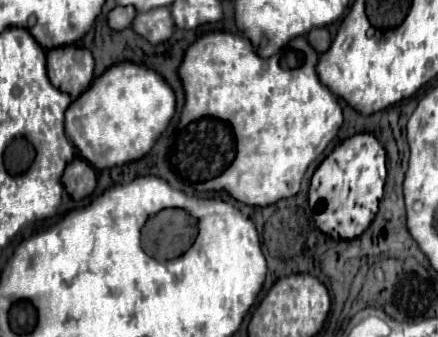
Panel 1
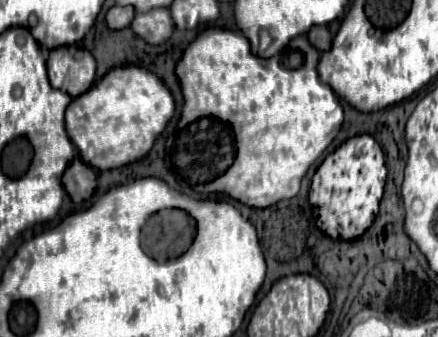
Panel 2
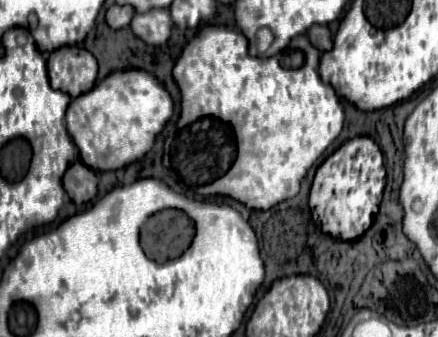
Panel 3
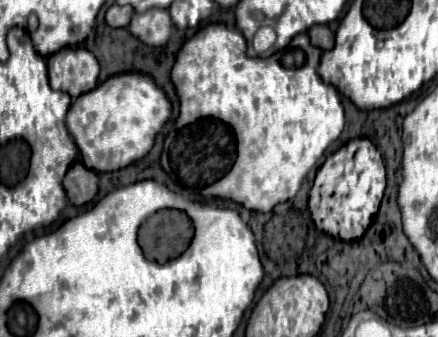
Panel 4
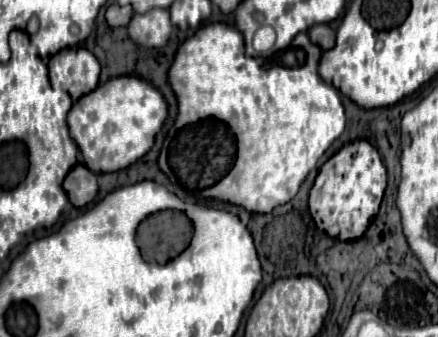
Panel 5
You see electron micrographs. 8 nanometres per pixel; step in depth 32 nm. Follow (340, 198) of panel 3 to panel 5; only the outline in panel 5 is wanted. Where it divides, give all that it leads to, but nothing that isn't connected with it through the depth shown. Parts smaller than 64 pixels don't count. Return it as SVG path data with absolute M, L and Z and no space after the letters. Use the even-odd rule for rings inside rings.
M354 140L336 152L318 172L308 197L316 226L336 240L360 238L376 216L386 189L386 168L378 150L366 140Z

